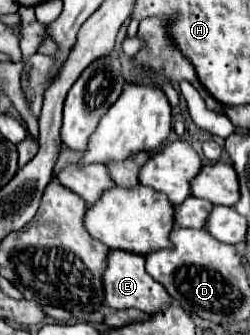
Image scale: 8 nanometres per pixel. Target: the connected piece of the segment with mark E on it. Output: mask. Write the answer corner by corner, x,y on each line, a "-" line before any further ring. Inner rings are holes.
120,249
110,251
108,267
104,271
104,289
106,289
104,303
106,303
106,307
110,307
110,309
134,307
134,309
140,309
140,311
152,315
152,313
158,313
160,309
164,309
172,303
172,297
168,295
168,291
146,273
144,265
146,265
146,261
142,255
134,255
134,253
120,251

